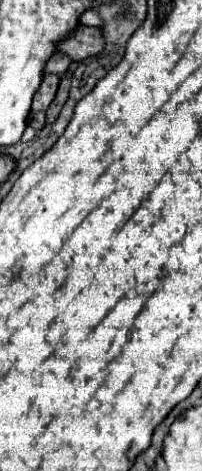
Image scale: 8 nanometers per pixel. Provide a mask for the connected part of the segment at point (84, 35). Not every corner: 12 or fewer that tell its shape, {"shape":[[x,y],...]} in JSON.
{"shape":[[80,25],[58,45],[72,61],[86,61],[104,51],[104,35]]}

